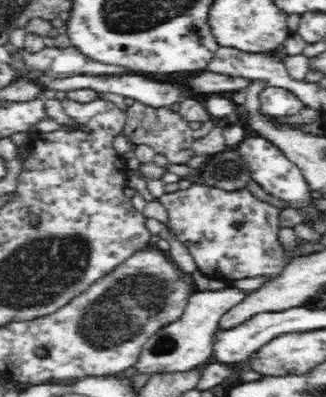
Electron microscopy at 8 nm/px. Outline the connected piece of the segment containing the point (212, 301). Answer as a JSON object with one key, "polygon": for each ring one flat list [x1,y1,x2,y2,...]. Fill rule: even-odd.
{"polygon":[[228,284,220,290,196,290,194,295,187,299,186,311,182,317,168,327,156,331,142,348,139,358,132,366,134,375,162,375,188,373,196,369,201,370,213,358,214,337,219,328,219,319,234,304,244,299,246,292]]}

